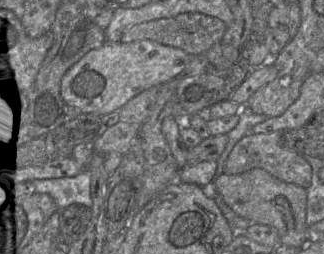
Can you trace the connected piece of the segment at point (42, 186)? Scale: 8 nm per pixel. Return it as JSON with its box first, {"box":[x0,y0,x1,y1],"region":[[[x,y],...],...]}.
{"box":[32,170,92,210],"region":[[[87,170],[74,177],[35,179],[32,182],[35,192],[50,195],[59,210],[71,204],[82,204],[90,209],[92,207],[91,176]]]}

